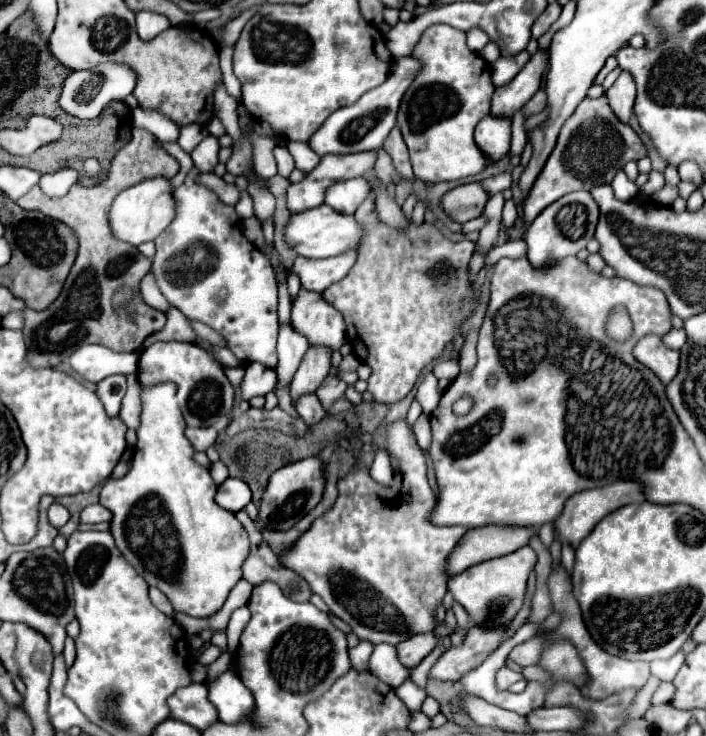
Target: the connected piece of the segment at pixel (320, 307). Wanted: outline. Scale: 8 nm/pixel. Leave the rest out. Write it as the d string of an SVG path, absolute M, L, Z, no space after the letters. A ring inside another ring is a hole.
M301 288L293 302L291 326L295 332L303 334L311 346L327 346L331 352L345 344L345 320L329 306L317 292L307 292Z

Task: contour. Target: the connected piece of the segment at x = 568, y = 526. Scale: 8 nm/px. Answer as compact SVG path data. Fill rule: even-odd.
M617 480L617 482L603 486L603 488L591 488L591 490L583 490L579 494L573 494L565 504L563 514L553 522L557 540L561 544L569 544L573 550L577 550L579 542L593 530L593 526L601 518L605 518L609 512L621 508L623 504L633 504L633 502L645 502L641 486L635 484L635 482L623 482L623 480Z

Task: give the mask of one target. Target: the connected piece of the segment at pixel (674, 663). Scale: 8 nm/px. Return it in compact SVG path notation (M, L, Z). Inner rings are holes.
M677 652L669 660L655 660L655 662L651 662L651 674L655 678L659 678L661 682L671 682L675 678L677 670L681 668L683 660L685 660L685 654L683 652Z

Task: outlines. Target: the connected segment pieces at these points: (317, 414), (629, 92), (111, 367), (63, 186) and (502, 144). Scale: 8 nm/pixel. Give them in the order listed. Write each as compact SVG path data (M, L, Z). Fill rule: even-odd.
M305 394L297 400L297 414L303 418L307 426L313 426L325 418L325 410L315 394Z
M621 72L617 82L607 90L607 100L619 122L629 122L635 104L635 82L629 72Z
M87 344L81 346L71 358L71 368L85 380L97 384L111 374L135 374L139 354L117 354L105 346Z
M59 170L59 172L53 172L53 174L45 174L41 178L39 186L49 196L65 196L75 182L77 182L75 170Z
M485 116L475 128L475 144L491 160L497 162L509 152L511 142L511 118Z

